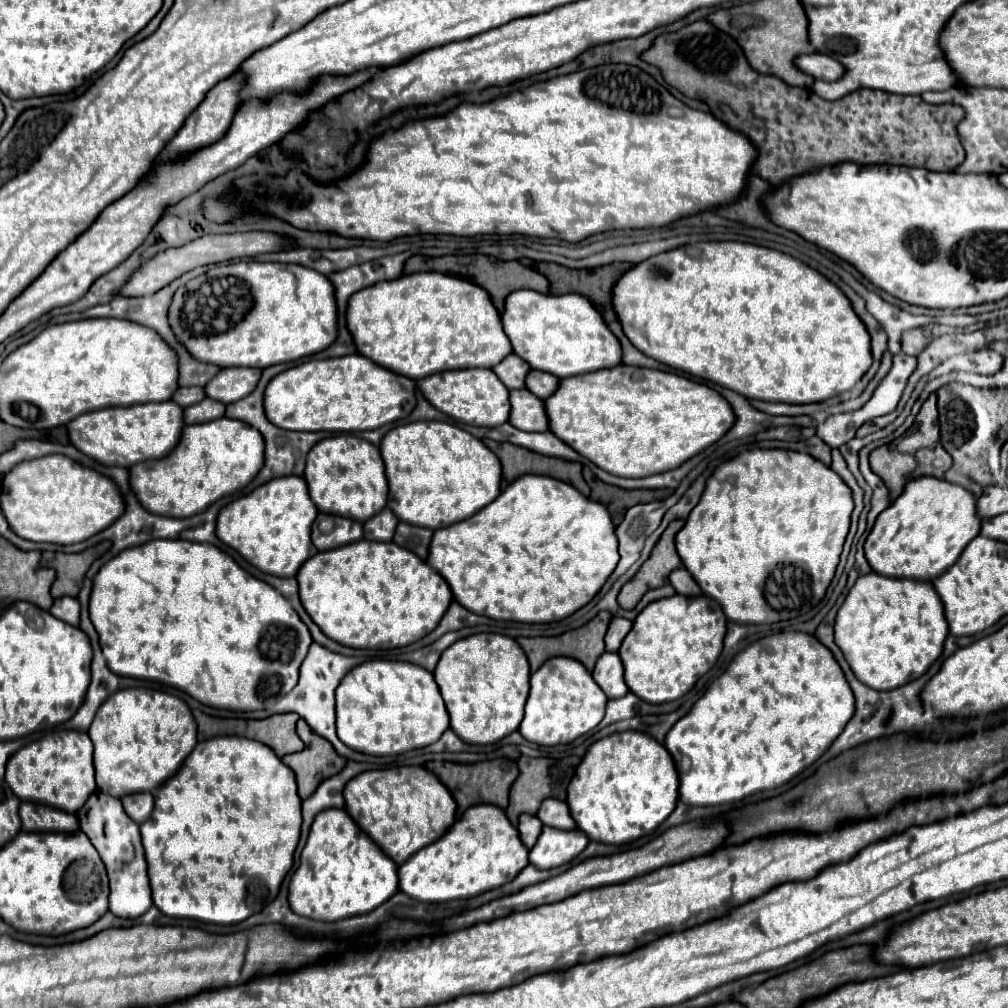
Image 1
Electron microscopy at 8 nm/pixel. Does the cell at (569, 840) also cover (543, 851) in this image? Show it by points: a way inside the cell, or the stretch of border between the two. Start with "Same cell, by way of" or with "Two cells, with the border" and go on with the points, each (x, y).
Same cell, by way of (552, 840)

